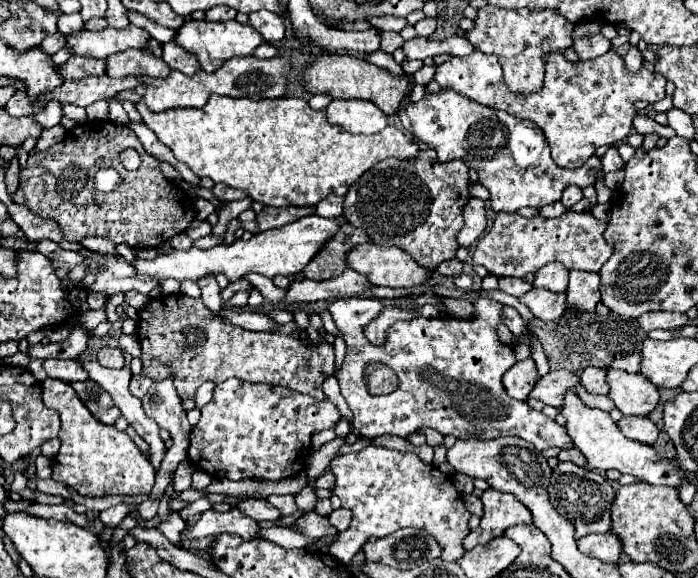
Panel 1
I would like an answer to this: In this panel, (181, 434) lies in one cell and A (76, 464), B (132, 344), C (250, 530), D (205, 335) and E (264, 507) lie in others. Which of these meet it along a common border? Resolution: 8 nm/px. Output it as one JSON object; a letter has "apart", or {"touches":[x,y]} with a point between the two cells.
{"A":{"touches":[154,482]},"B":"apart","C":"apart","D":{"touches":[173,384]},"E":"apart"}

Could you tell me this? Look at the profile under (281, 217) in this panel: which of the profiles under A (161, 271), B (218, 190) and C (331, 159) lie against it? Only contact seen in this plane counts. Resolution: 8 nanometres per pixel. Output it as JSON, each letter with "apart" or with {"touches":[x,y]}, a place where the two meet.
{"A":{"touches":[287,223]},"B":"apart","C":{"touches":[289,205]}}

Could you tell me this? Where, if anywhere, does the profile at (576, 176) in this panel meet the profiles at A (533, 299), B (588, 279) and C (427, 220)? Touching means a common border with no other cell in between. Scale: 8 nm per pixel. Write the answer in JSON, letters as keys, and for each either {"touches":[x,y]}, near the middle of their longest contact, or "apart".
{"A":"apart","B":"apart","C":{"touches":[450,160]}}

